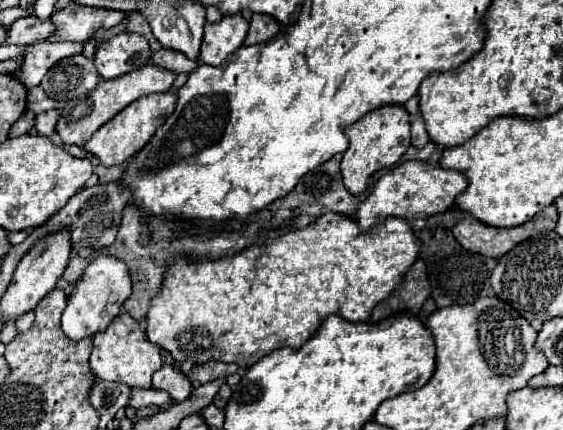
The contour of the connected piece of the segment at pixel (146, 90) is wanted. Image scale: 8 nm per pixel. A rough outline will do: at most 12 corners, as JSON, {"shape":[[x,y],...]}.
{"shape":[[144,66],[100,80],[60,110],[56,134],[82,148],[136,98],[168,92],[174,72]]}

